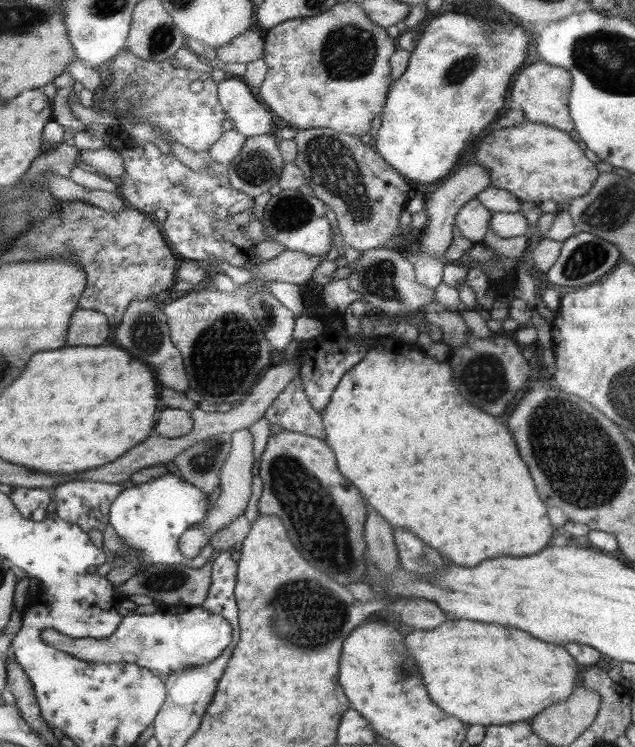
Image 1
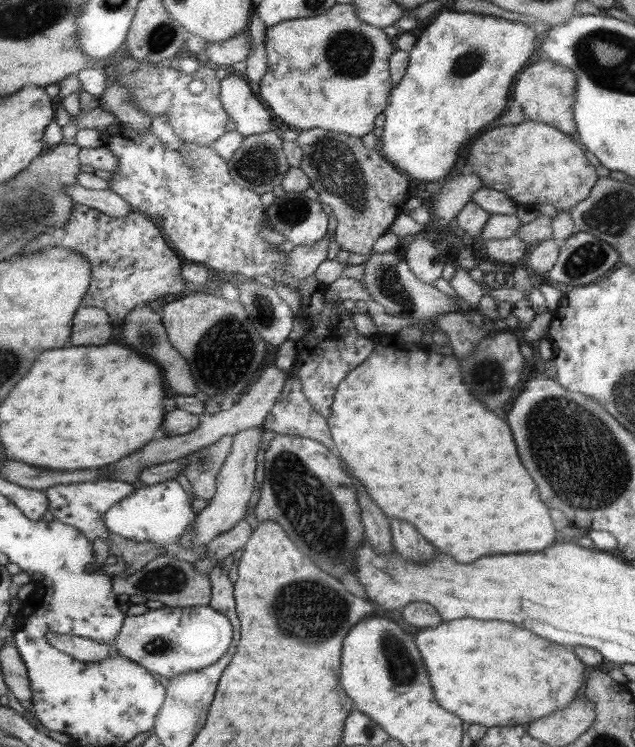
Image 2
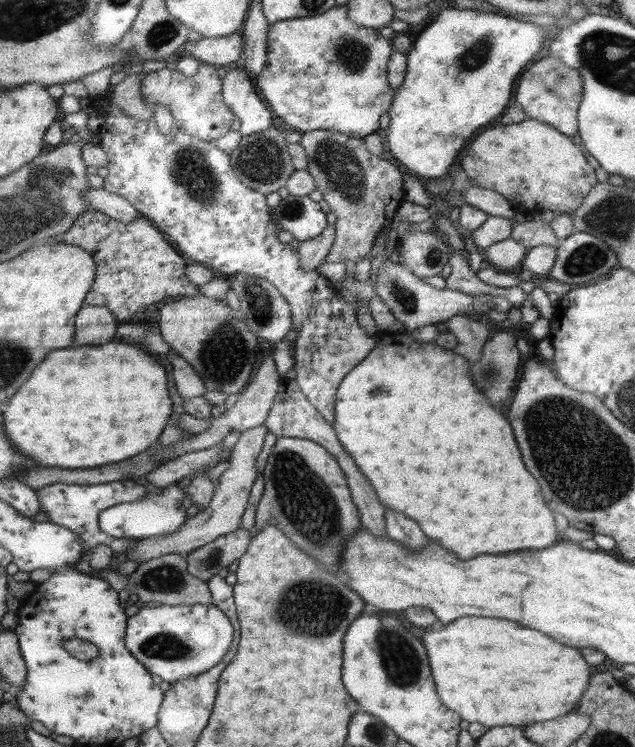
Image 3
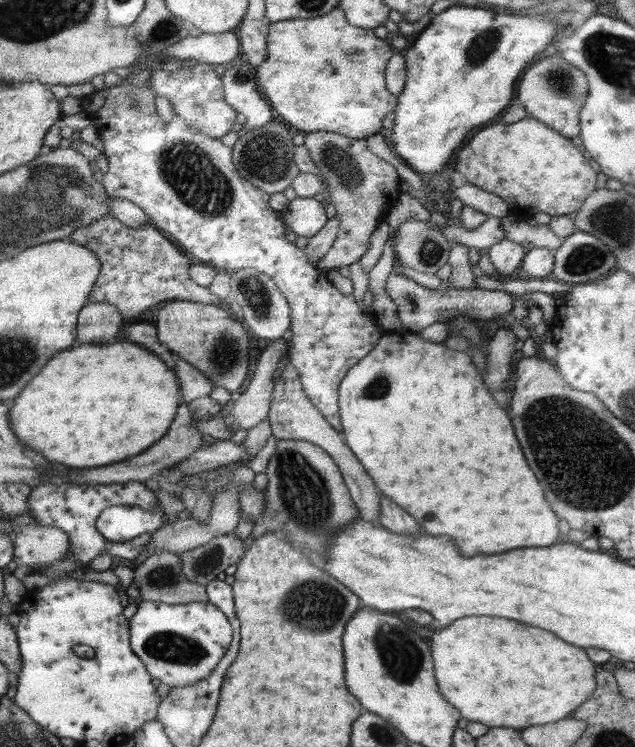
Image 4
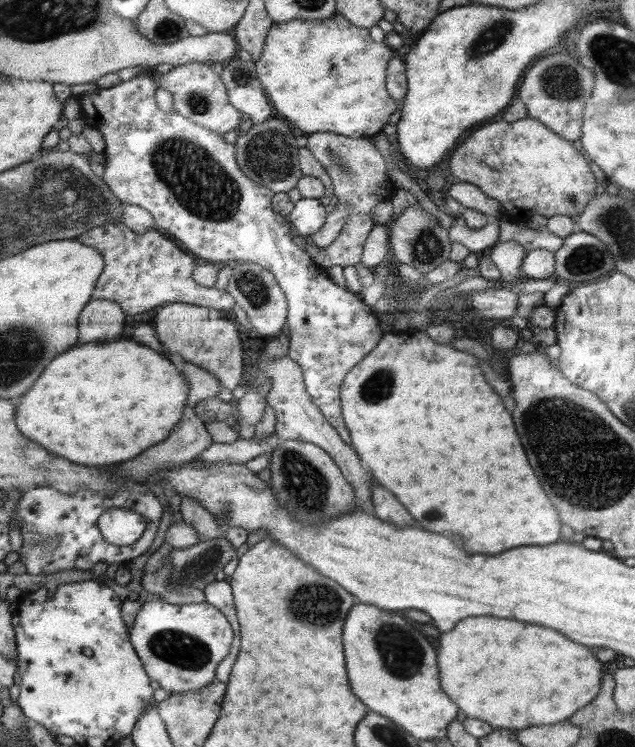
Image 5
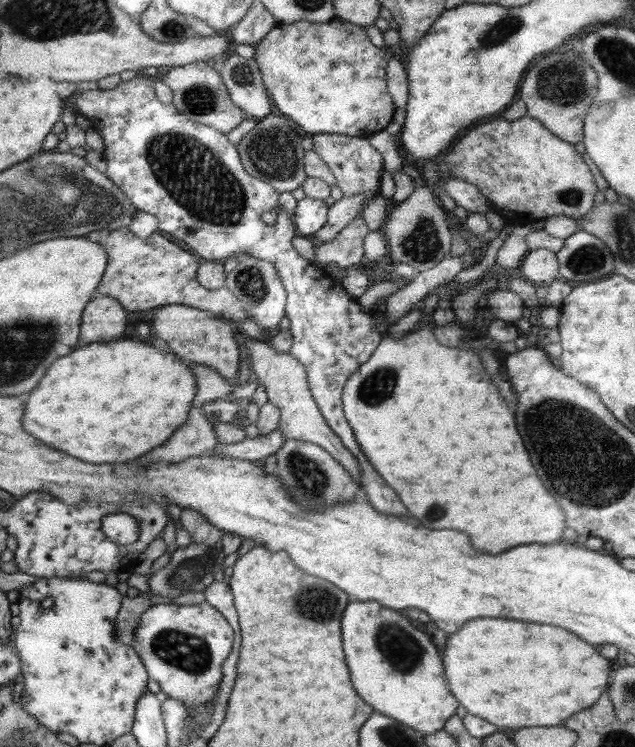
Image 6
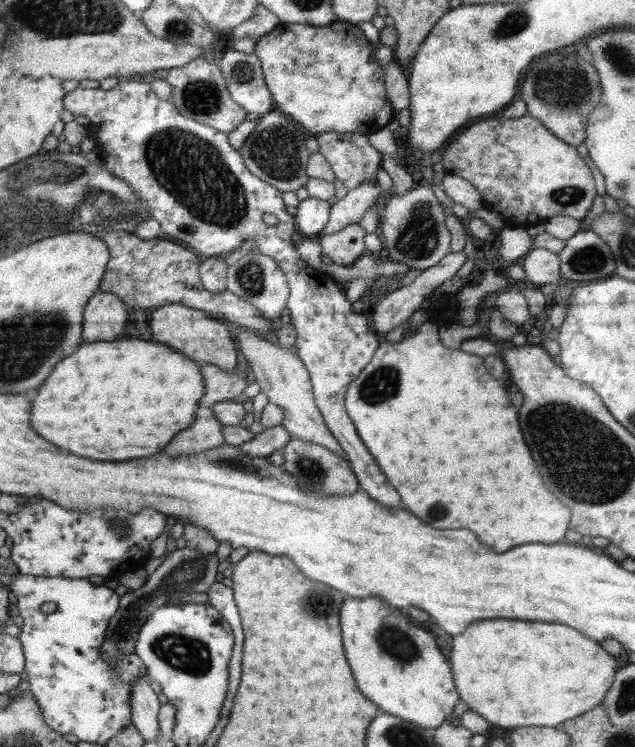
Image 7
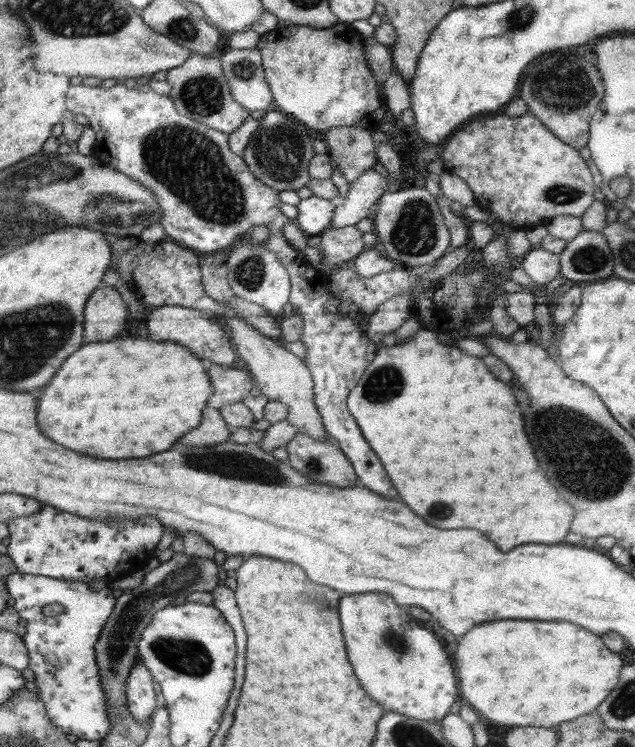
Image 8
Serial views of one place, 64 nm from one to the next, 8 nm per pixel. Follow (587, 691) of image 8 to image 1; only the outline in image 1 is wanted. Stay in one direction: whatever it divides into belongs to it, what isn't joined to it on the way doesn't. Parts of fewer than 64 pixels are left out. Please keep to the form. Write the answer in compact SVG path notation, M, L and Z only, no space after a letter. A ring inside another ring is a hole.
M459 619L456 620L456 622L444 622L441 626L434 628L434 630L412 630L410 634L404 636L404 644L406 644L408 654L412 654L414 660L416 660L416 664L418 664L418 670L420 670L420 674L422 674L422 680L424 680L424 684L426 684L426 690L428 690L430 700L432 700L436 706L440 706L442 710L446 710L446 714L456 716L458 720L470 725L482 725L487 727L490 725L503 725L512 722L532 720L534 716L538 715L538 713L546 709L546 707L570 697L572 689L580 684L580 672L583 668L579 666L574 658L560 645L542 642L542 640L533 638L530 634L522 630L514 628L506 629L504 626L499 626L499 624L486 624L465 619Z

